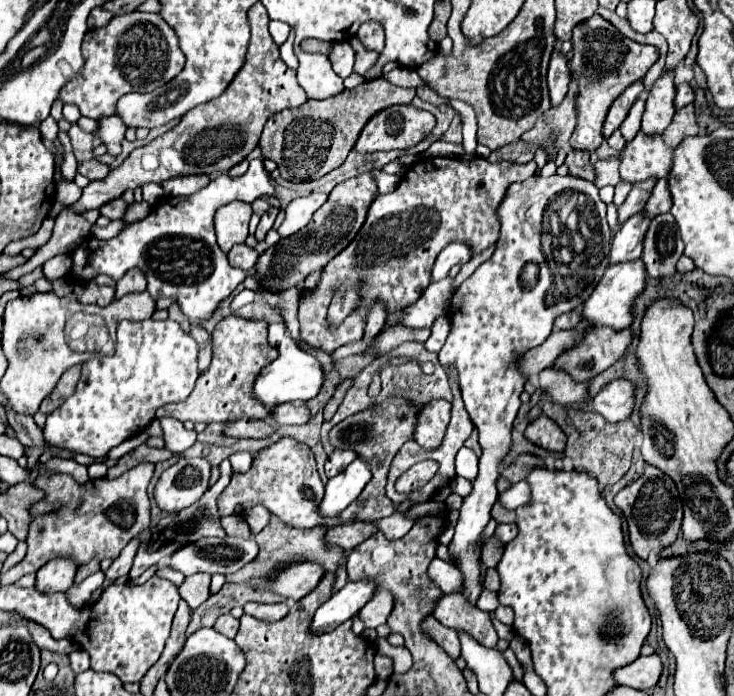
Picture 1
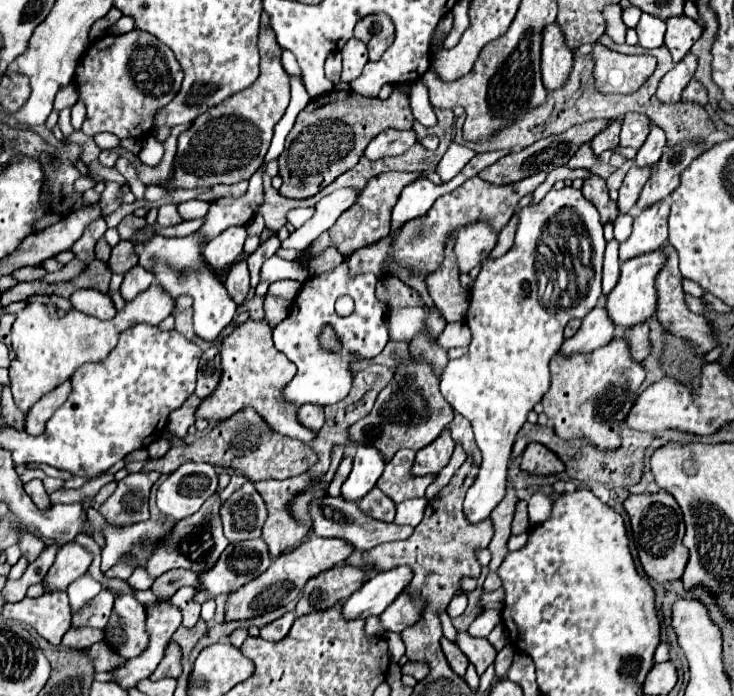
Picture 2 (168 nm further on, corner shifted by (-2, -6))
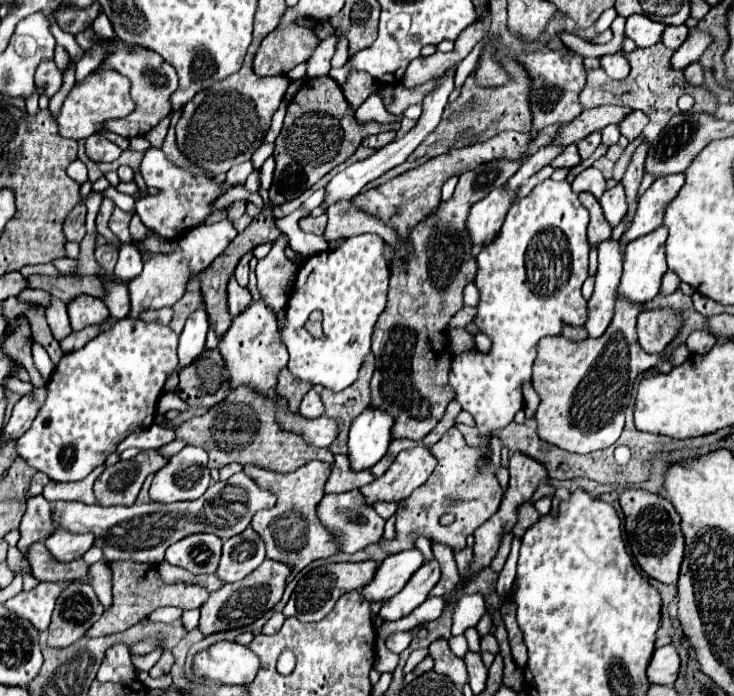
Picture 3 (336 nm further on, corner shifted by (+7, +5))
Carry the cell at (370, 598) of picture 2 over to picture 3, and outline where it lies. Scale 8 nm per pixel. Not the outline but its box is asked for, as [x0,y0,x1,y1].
[363,548,425,602]

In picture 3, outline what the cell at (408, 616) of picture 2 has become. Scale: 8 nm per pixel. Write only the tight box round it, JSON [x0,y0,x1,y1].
[379,558,441,620]

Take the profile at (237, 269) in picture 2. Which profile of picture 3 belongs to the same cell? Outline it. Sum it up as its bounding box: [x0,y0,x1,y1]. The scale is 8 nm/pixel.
[227,278,251,316]

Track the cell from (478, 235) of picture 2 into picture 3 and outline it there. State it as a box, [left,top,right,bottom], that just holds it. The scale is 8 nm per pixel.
[467,186,515,246]

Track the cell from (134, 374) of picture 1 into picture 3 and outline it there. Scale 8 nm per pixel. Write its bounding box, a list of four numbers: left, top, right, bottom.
[17,318,179,482]

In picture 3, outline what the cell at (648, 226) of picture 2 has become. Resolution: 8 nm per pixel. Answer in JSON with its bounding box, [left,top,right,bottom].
[623,174,685,242]

